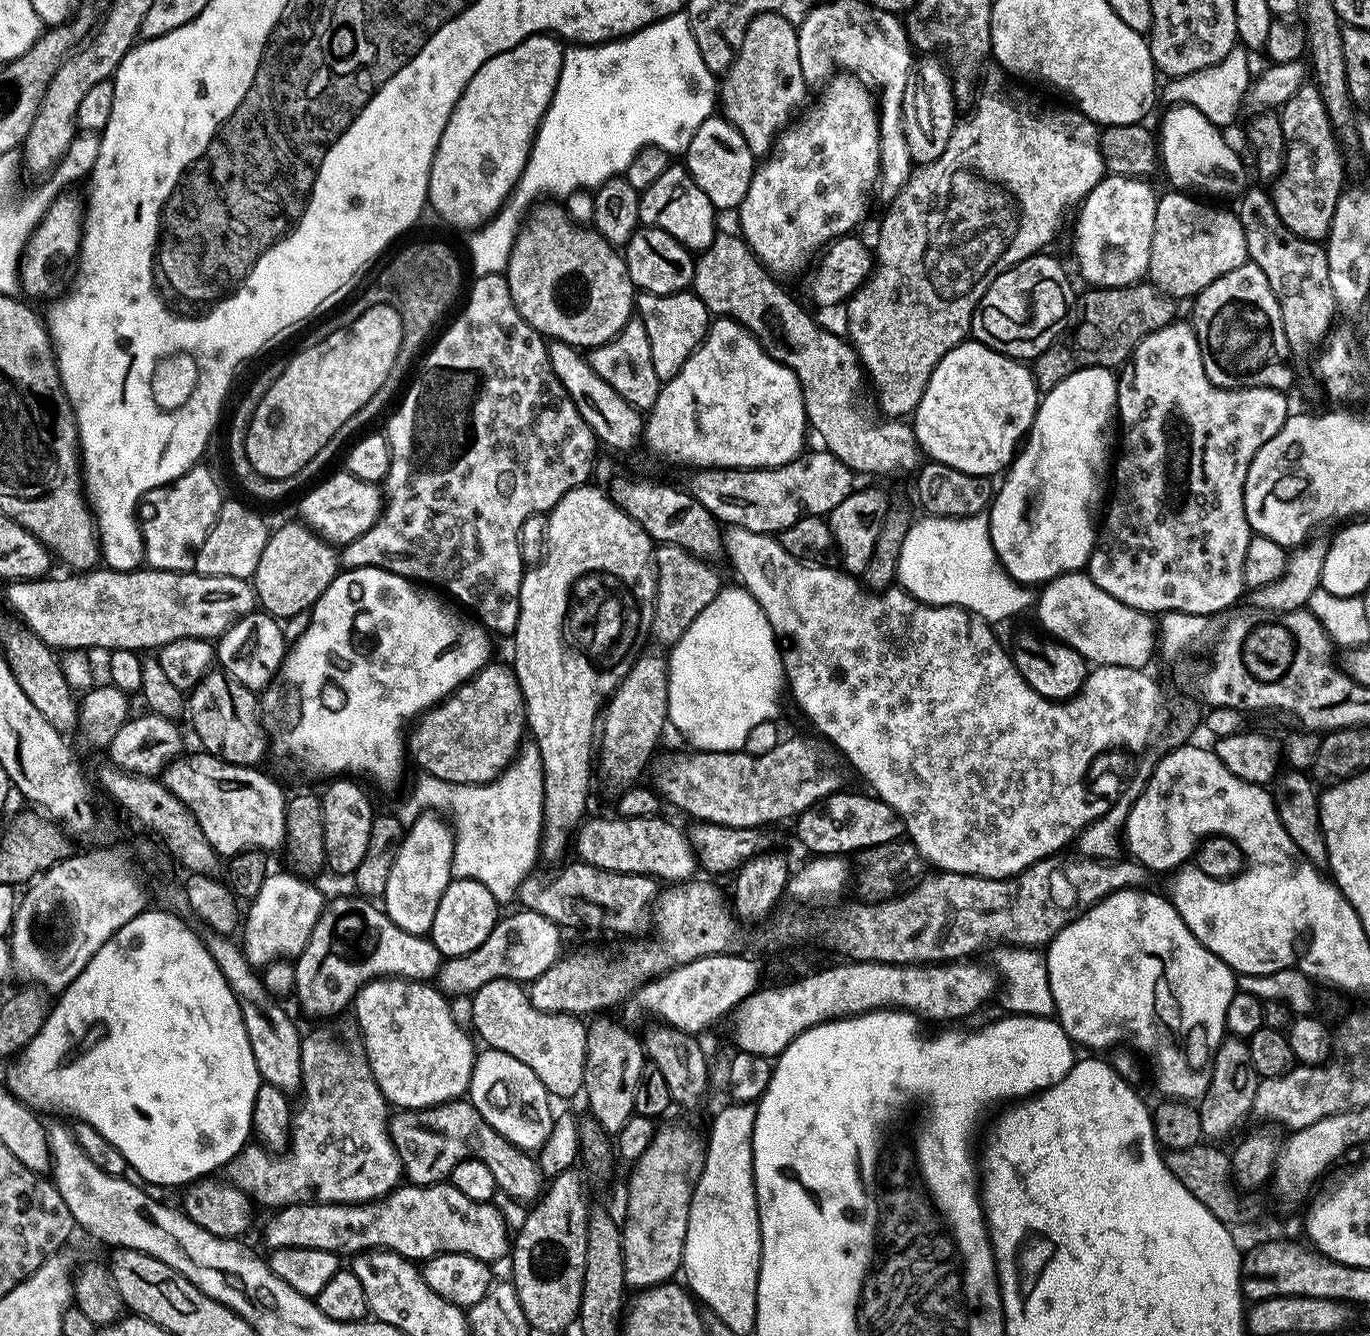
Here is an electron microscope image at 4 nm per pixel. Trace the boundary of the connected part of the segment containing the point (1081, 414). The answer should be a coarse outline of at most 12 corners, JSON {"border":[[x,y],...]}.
{"border":[[1111,367],[1043,393],[987,513],[1000,565],[1043,586],[1098,543]]}

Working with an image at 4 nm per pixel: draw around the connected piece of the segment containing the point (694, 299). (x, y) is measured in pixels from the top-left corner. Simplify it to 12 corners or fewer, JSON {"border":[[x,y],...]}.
{"border":[[691,290],[640,292],[635,311],[660,381],[672,380],[708,335]]}

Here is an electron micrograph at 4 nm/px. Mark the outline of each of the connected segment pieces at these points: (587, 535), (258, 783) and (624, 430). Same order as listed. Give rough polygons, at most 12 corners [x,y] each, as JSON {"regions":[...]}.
{"regions":[[[599,486],[525,571],[511,667],[540,855],[585,819],[609,696],[645,651],[654,541]],[[203,750],[162,783],[221,858],[285,847],[289,797]],[[548,344],[557,380],[601,445],[641,443],[645,417],[579,356]]]}

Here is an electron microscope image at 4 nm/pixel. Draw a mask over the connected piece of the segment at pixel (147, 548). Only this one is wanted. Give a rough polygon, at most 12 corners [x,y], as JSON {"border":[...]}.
{"border":[[205,466],[151,488],[138,523],[149,568],[191,572],[220,513]]}

